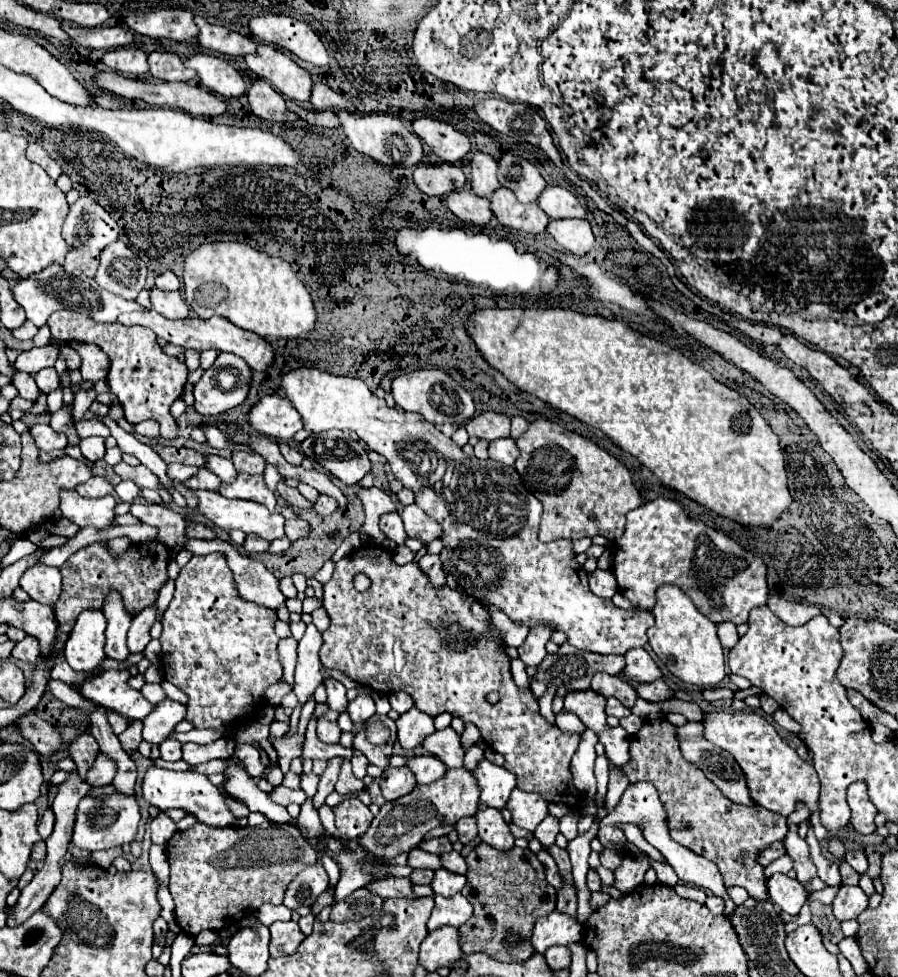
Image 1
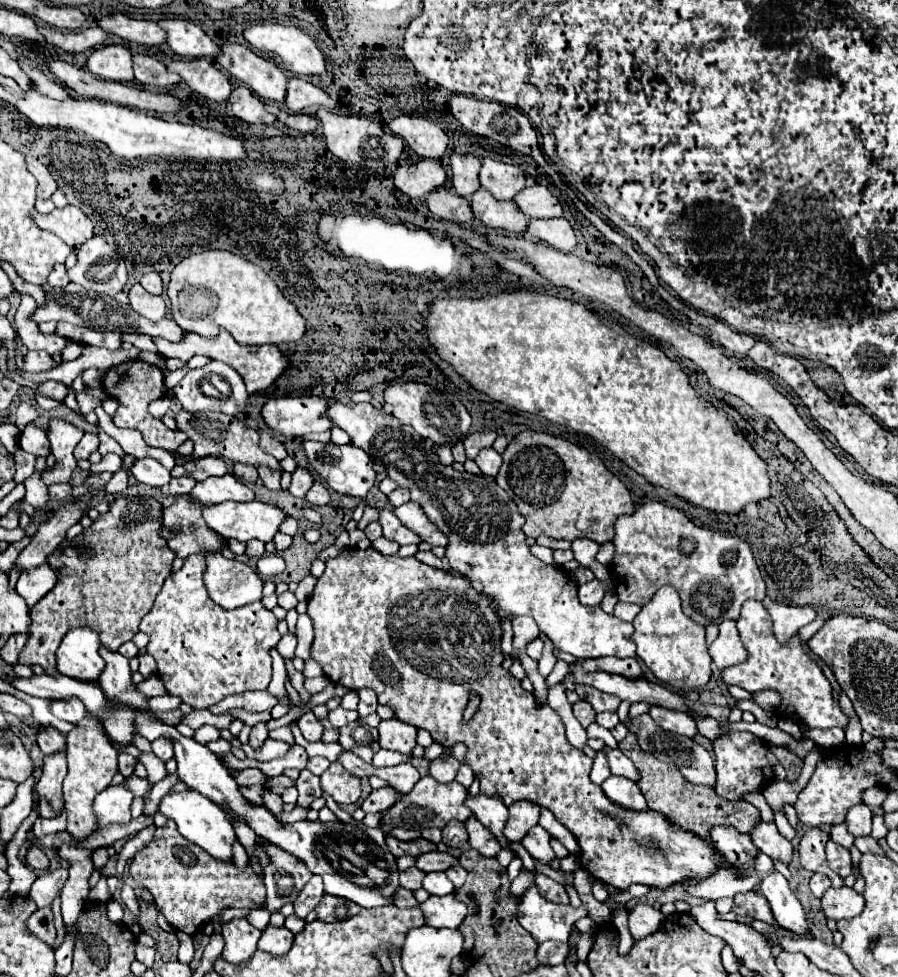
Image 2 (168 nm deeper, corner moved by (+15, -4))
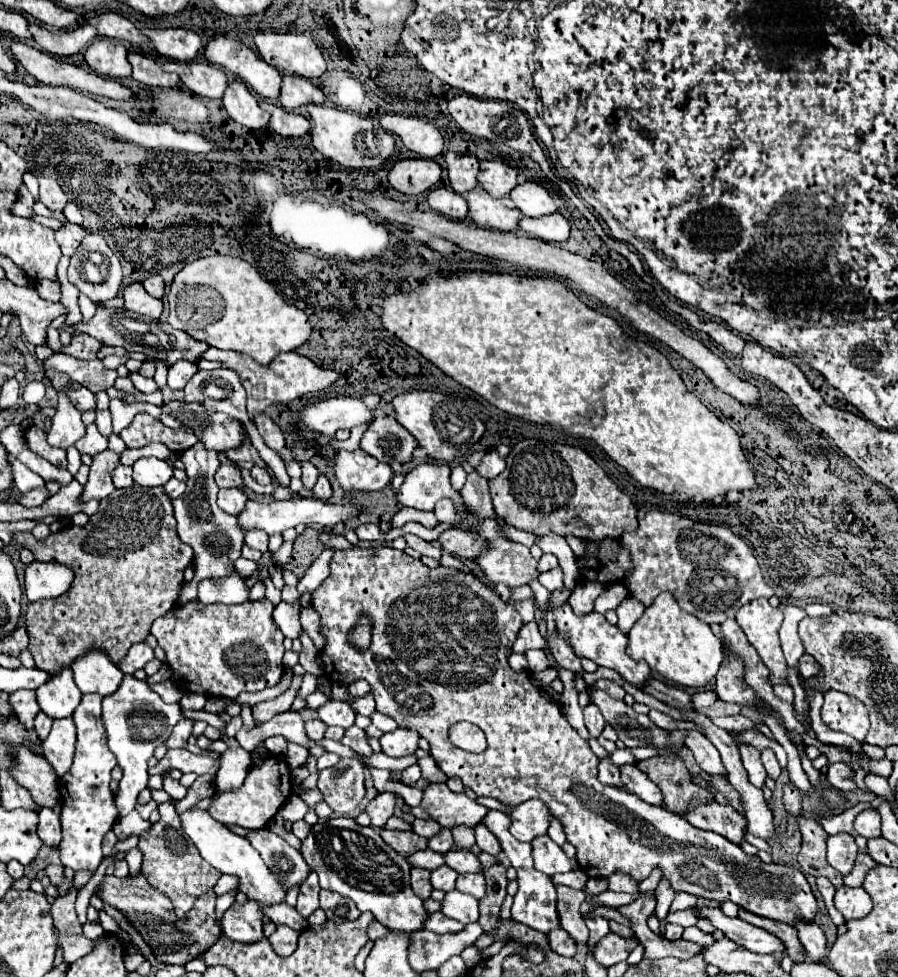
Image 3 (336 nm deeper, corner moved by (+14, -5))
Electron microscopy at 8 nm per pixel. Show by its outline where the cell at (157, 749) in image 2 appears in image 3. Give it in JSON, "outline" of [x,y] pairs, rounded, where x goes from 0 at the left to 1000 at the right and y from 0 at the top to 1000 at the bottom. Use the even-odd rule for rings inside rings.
{"outline":[[[207,735],[203,739],[198,739],[198,743],[194,743],[189,755],[185,757],[185,764],[187,766],[205,766],[209,762],[212,751],[214,751],[214,743],[216,743],[216,739],[212,739]]]}

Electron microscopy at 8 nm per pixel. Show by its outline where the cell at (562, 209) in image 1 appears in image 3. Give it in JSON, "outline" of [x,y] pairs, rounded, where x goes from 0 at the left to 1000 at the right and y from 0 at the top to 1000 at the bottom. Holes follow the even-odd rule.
{"outline":[[[584,186],[577,188],[570,197],[568,203],[572,205],[575,213],[584,219],[584,221],[606,221],[606,219],[617,219],[619,217],[619,209],[612,203],[612,199],[597,186]]]}

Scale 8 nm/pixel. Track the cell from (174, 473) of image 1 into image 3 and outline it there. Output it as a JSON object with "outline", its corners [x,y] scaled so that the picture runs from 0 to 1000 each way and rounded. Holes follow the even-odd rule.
{"outline":[[[156,469],[149,473],[149,493],[156,497],[183,497],[192,485],[192,477],[185,471]]]}

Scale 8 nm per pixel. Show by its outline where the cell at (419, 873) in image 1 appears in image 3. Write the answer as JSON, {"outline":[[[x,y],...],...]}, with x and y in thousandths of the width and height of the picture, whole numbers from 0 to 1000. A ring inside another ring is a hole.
{"outline":[[[459,888],[459,911],[465,919],[470,921],[477,921],[479,919],[479,913],[481,913],[481,907],[479,907],[479,890],[472,890],[472,888]]]}

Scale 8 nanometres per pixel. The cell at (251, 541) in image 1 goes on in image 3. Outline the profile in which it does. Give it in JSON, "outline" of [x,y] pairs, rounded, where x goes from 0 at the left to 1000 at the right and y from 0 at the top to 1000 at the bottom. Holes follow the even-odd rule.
{"outline":[[[278,542],[278,547],[274,547],[274,557],[290,565],[298,565],[298,547],[294,542]]]}

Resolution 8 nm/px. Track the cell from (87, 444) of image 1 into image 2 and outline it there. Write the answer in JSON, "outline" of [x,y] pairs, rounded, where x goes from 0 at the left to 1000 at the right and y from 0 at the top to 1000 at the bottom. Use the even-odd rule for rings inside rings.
{"outline":[[[95,443],[95,445],[92,445],[92,451],[88,451],[88,453],[86,453],[86,460],[81,462],[81,464],[84,464],[84,470],[86,470],[86,472],[90,472],[90,470],[99,470],[99,466],[101,466],[108,458],[110,458],[110,449],[108,449],[108,445],[104,445],[104,443]]]}

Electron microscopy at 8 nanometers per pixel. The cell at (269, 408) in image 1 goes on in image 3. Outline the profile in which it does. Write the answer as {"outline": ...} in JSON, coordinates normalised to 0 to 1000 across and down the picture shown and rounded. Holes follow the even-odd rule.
{"outline":[[[367,407],[341,416],[334,422],[334,430],[350,442],[361,446],[372,446],[379,438],[394,438],[416,430],[416,420],[412,420],[401,407]]]}

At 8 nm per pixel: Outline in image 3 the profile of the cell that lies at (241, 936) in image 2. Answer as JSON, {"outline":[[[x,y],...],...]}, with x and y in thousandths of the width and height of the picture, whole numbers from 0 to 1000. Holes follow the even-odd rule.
{"outline":[[[276,921],[272,925],[261,923],[247,938],[249,958],[263,964],[285,964],[292,960],[292,931],[285,923]]]}

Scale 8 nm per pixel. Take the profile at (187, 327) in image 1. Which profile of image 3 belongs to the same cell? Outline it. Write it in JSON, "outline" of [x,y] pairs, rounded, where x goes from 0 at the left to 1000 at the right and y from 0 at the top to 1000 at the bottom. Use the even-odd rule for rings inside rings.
{"outline":[[[232,356],[225,362],[229,368],[243,368],[247,371],[252,377],[265,381],[269,395],[274,397],[276,403],[276,424],[283,426],[285,422],[294,422],[294,418],[298,418],[301,414],[318,414],[325,411],[330,407],[336,407],[341,403],[350,403],[350,401],[359,401],[365,395],[370,395],[381,383],[374,379],[361,379],[356,375],[352,375],[345,366],[334,364],[332,360],[314,360],[303,373],[294,375],[283,371],[283,366],[278,366],[276,362],[269,360],[261,360],[261,358],[243,358],[243,356]]]}

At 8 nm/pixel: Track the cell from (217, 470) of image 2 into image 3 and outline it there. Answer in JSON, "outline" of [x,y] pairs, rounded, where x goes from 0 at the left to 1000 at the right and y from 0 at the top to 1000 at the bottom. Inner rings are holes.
{"outline":[[[247,475],[245,481],[241,483],[241,495],[245,499],[269,499],[272,502],[267,479],[263,475]]]}

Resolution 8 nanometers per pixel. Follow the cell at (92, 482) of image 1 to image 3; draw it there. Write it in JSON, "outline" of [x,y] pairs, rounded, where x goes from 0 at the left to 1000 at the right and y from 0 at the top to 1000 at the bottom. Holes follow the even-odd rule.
{"outline":[[[45,497],[42,502],[33,502],[33,506],[16,506],[16,512],[24,518],[47,518],[53,512],[53,502],[51,497]]]}

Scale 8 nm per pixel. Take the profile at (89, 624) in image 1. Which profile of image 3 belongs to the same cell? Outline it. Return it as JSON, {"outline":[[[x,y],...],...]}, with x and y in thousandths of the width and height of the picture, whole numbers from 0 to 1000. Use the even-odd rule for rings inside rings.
{"outline":[[[100,665],[96,671],[87,673],[80,680],[82,684],[82,698],[87,700],[89,708],[109,708],[111,712],[122,712],[131,706],[138,690],[134,684],[122,678],[114,665]]]}

